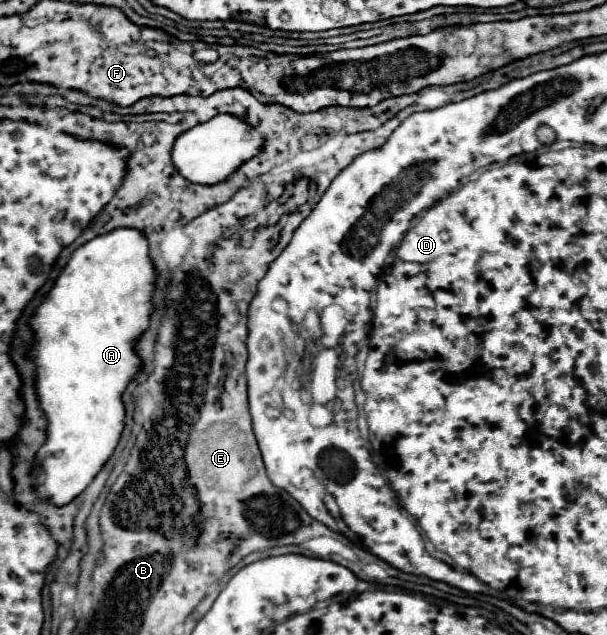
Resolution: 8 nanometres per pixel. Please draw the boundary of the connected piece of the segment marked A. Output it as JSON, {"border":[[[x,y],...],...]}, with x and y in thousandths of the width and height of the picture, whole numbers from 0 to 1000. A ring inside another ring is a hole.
{"border":[[[186,361],[183,367],[143,380],[117,402],[77,471],[51,499],[61,534],[51,550],[51,565],[61,572],[61,622],[81,663],[77,694],[58,720],[54,761],[64,783],[87,795],[120,789],[170,739],[196,701],[206,676],[203,616],[236,578],[222,546],[229,531],[245,518],[255,490],[255,449],[259,430],[252,408],[245,405],[242,373],[229,367],[229,361]]]}

